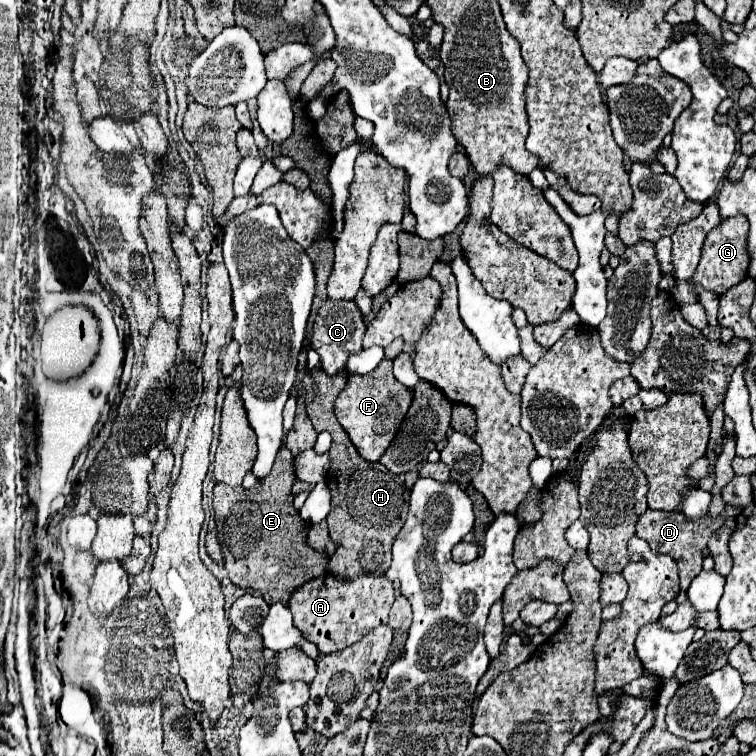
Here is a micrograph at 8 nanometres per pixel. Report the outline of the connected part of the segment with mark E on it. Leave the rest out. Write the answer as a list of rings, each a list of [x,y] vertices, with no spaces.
[[[280,448],[270,474],[260,478],[254,488],[246,490],[244,486],[228,486],[224,482],[214,486],[212,508],[228,578],[240,588],[260,592],[268,604],[286,604],[296,588],[328,570],[328,558],[306,544],[308,524],[292,506],[290,488],[294,480],[294,456],[288,448]]]

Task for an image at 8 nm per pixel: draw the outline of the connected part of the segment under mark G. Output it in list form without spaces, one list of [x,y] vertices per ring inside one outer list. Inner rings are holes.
[[[744,216],[726,218],[720,226],[712,228],[706,236],[706,242],[702,246],[702,258],[700,264],[692,276],[692,282],[702,286],[704,290],[710,290],[718,296],[728,292],[732,286],[740,284],[748,276],[750,266],[750,254],[748,254],[748,220]]]

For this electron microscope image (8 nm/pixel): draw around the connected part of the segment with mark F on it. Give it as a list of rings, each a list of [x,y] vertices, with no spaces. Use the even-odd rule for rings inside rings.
[[[384,358],[376,370],[366,376],[348,376],[344,390],[334,402],[338,422],[348,432],[360,456],[368,462],[378,462],[392,444],[408,408],[412,404],[412,390],[400,384],[392,374],[392,360]]]

